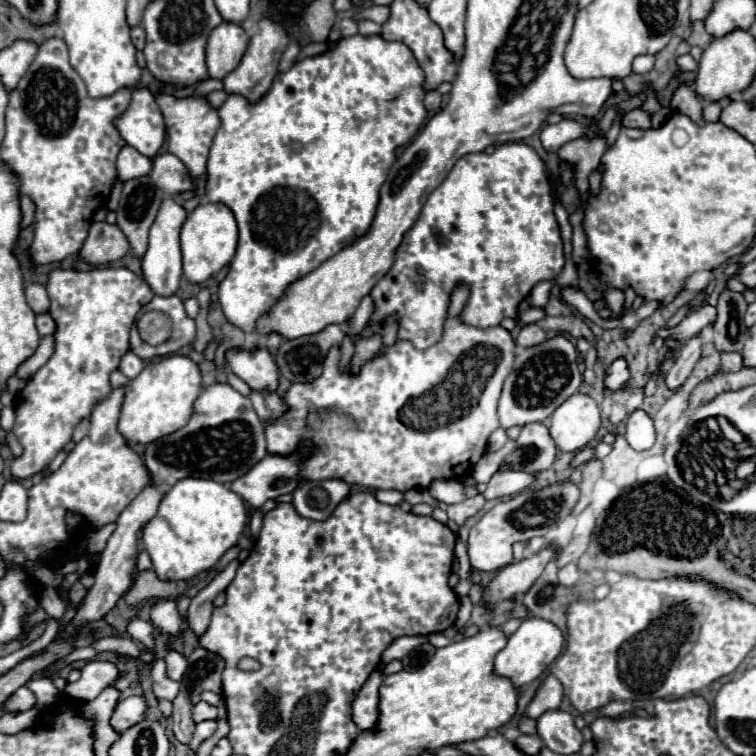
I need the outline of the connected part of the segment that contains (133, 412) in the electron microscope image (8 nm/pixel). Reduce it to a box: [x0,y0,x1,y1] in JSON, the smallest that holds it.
[117,355,201,445]

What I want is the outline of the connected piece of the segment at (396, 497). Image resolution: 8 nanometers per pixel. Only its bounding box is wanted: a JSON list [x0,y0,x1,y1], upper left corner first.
[375,491,403,505]

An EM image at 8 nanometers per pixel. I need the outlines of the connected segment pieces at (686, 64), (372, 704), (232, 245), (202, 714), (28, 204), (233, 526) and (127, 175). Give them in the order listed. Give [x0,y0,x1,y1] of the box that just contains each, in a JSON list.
[[677,55,697,73],[353,671,383,731],[181,203,239,283],[191,701,217,723],[19,195,35,229],[143,477,245,581],[117,147,151,181]]

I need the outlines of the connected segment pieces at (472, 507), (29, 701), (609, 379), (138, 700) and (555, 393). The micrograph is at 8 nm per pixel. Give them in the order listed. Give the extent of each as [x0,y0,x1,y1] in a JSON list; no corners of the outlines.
[[447,495,485,525],[5,687,35,711],[605,359,629,389],[111,697,147,733],[499,335,581,429]]

